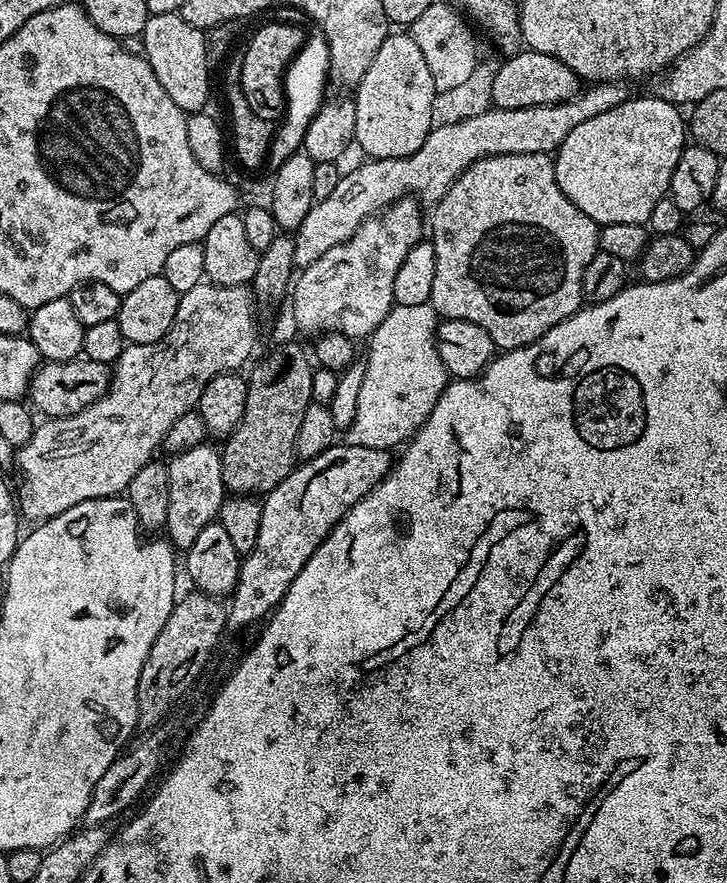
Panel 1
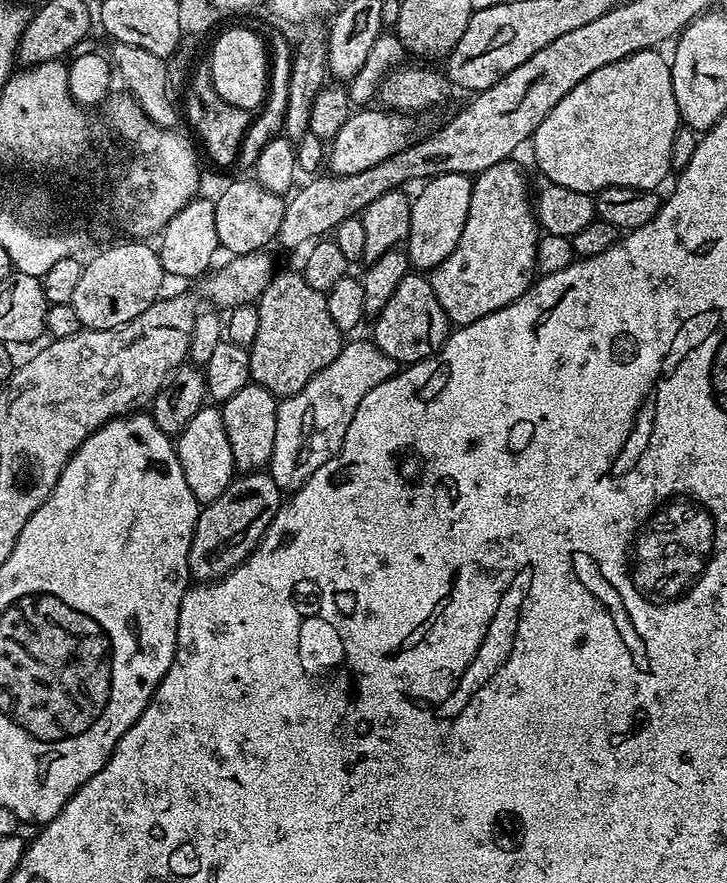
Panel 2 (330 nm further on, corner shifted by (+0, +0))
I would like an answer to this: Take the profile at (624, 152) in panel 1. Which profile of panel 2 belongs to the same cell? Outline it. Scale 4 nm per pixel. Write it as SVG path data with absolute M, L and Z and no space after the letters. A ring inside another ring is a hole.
M656 50L635 52L618 62L610 62L610 66L602 66L602 70L594 70L594 74L590 74L590 78L582 78L582 82L578 82L578 86L574 86L574 90L570 90L570 94L566 94L566 98L562 98L562 102L558 102L558 106L554 106L554 110L550 110L550 114L546 114L546 118L538 126L538 130L530 141L530 149L532 148L533 154L536 155L536 164L540 167L539 175L543 179L554 182L558 186L566 186L566 190L578 190L589 194L598 193L603 188L609 188L610 186L626 186L638 190L656 190L661 187L659 184L673 171L671 147L675 131L678 130L682 121L678 106L674 102L672 65L665 57L663 60L659 56L660 54Z

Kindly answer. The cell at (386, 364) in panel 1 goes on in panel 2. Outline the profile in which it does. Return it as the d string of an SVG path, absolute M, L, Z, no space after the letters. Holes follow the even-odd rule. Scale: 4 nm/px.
M349 339L338 354L338 358L330 362L330 366L314 374L314 378L310 378L310 382L306 382L306 386L298 390L298 394L283 397L276 405L274 450L270 461L270 471L276 485L281 490L301 488L310 478L310 474L318 470L318 466L326 466L326 462L333 460L344 444L346 430L350 427L350 418L354 418L354 410L358 410L358 402L362 402L362 398L366 398L366 394L370 394L374 386L386 382L391 376L396 375L397 371L396 361L382 354L382 350L378 350L378 346L371 339Z

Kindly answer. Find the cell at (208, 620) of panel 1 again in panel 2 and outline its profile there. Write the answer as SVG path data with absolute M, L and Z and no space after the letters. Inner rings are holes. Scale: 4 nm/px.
M271 471L245 472L233 478L230 486L226 486L226 490L222 490L222 494L218 494L216 500L201 507L200 516L196 519L196 529L192 535L188 555L188 571L191 579L196 582L213 582L233 572L258 547L270 522L278 514L281 503L282 490L274 482Z

